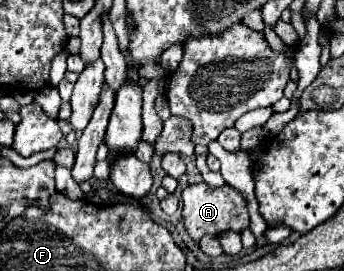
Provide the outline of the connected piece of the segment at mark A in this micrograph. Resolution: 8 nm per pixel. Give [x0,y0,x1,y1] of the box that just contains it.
[181,184,249,240]

